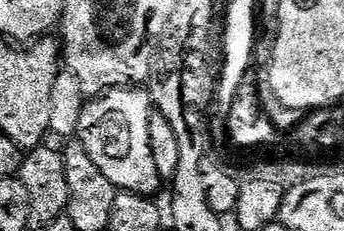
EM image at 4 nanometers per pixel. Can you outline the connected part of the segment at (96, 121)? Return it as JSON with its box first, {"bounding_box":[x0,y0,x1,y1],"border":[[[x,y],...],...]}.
{"bounding_box":[77,88,160,195],"border":[[[142,88],[110,90],[87,101],[80,116],[77,141],[92,156],[96,168],[112,180],[120,192],[127,194],[157,195],[160,179],[156,160],[152,160],[152,143],[148,140],[148,120],[152,113],[149,93]]]}

